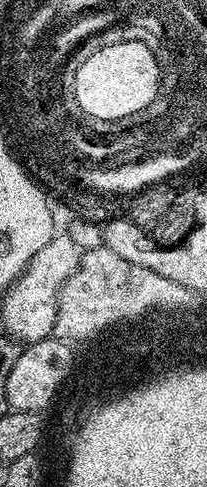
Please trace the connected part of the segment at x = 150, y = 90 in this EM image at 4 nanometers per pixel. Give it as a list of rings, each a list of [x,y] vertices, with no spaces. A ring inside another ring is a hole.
[[[119,42],[116,46],[97,51],[76,70],[76,102],[80,102],[80,110],[84,110],[84,113],[90,114],[93,118],[128,118],[137,111],[144,110],[157,98],[161,80],[157,60],[144,42]]]

